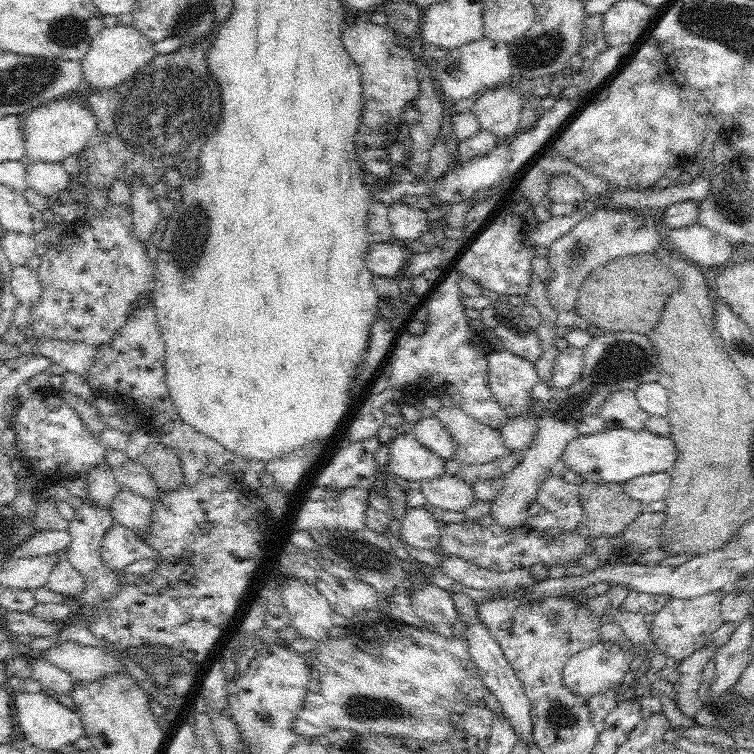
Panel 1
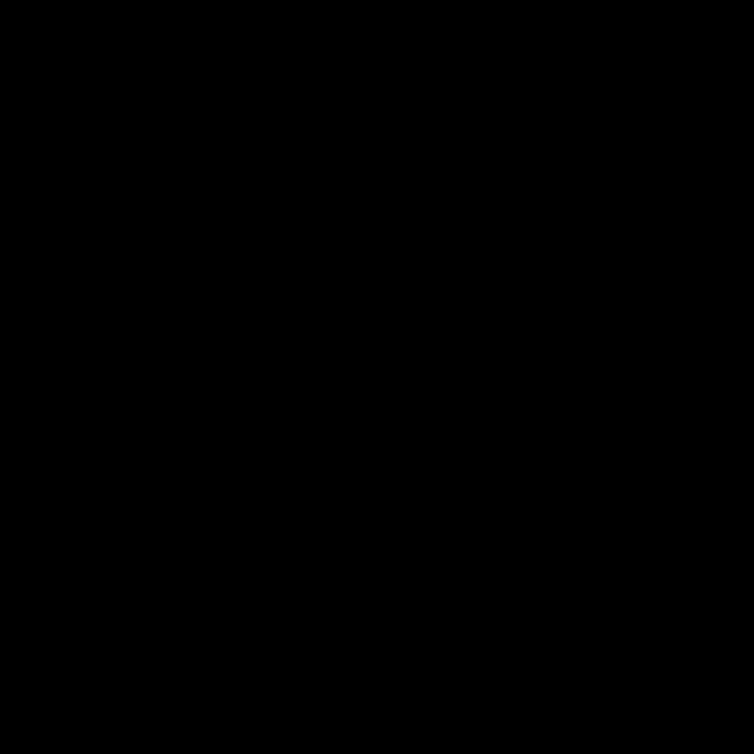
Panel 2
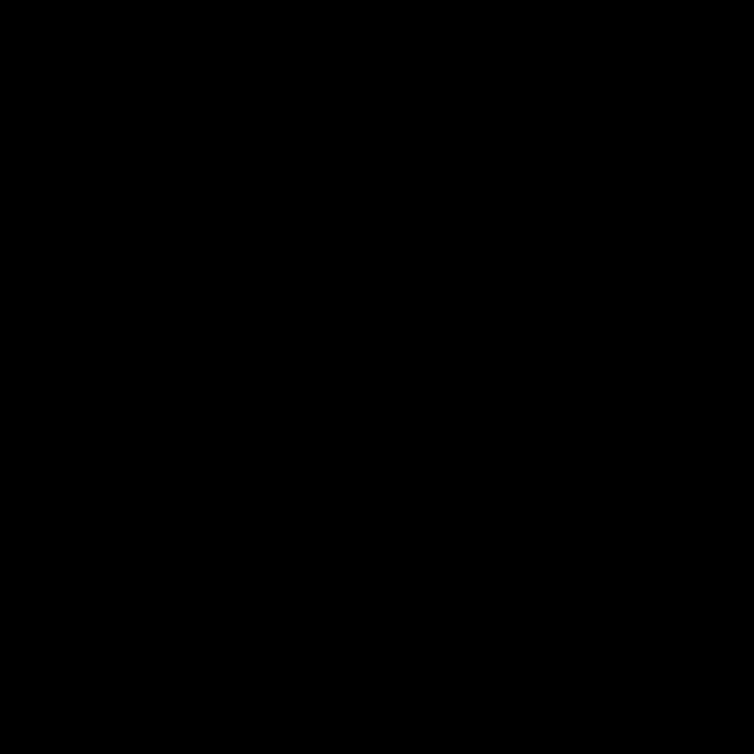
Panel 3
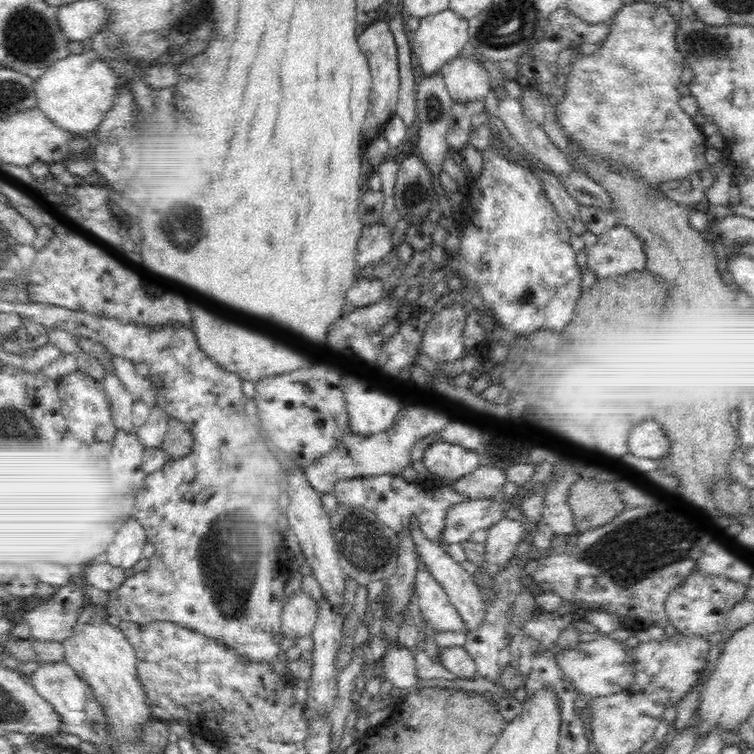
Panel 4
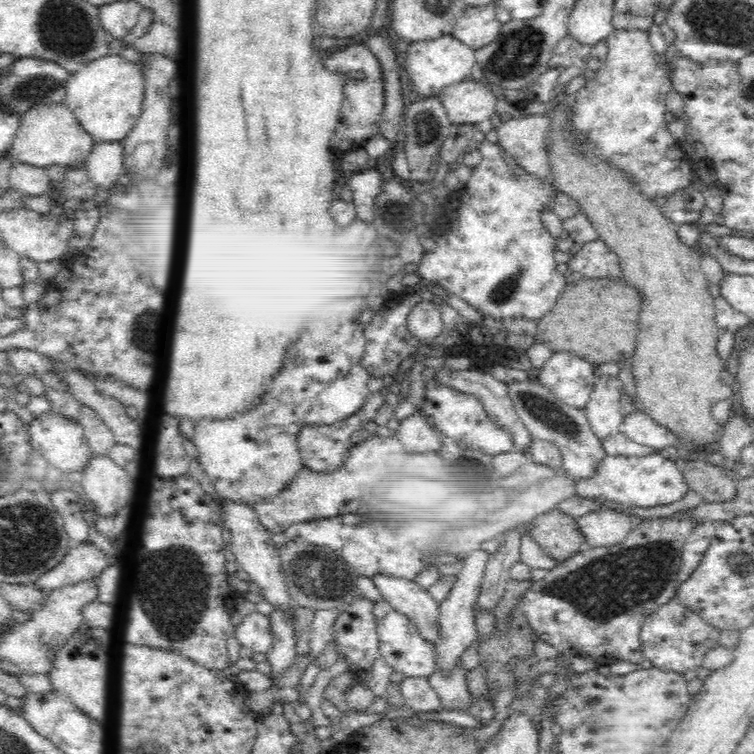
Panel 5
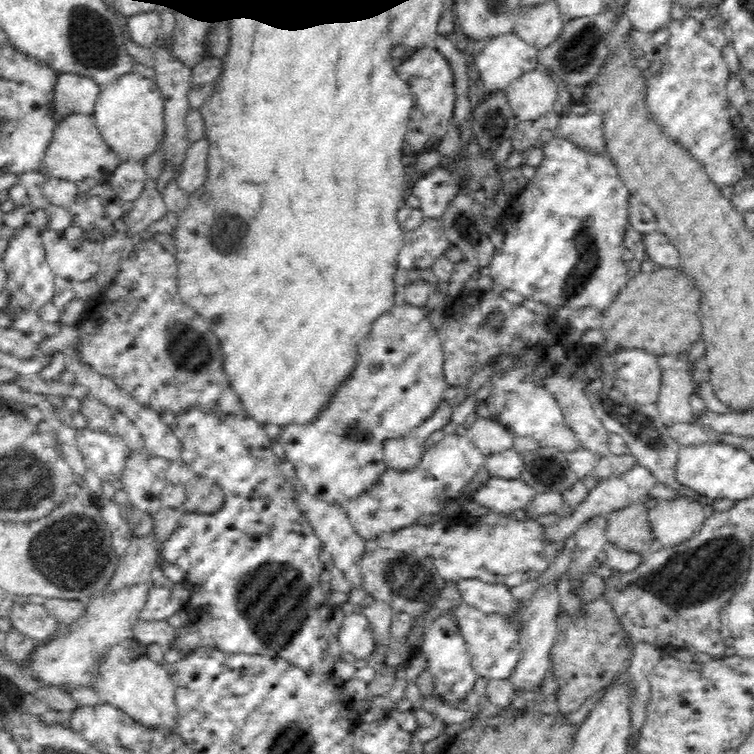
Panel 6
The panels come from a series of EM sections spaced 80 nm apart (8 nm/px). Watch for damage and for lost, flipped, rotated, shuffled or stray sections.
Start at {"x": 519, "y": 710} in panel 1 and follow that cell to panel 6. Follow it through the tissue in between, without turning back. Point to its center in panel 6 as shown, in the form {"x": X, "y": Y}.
{"x": 491, "y": 598}

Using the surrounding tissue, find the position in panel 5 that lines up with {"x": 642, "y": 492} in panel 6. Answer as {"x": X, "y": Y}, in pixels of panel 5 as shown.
{"x": 569, "y": 498}

